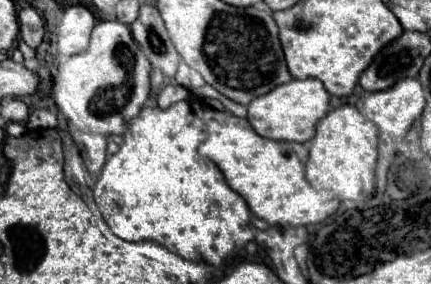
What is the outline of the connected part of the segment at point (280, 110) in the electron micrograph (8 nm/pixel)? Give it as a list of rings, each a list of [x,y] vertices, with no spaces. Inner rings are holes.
[[[290,79],[274,91],[254,97],[248,105],[248,123],[264,139],[274,141],[308,141],[314,135],[318,119],[328,111],[328,93],[318,79]]]

